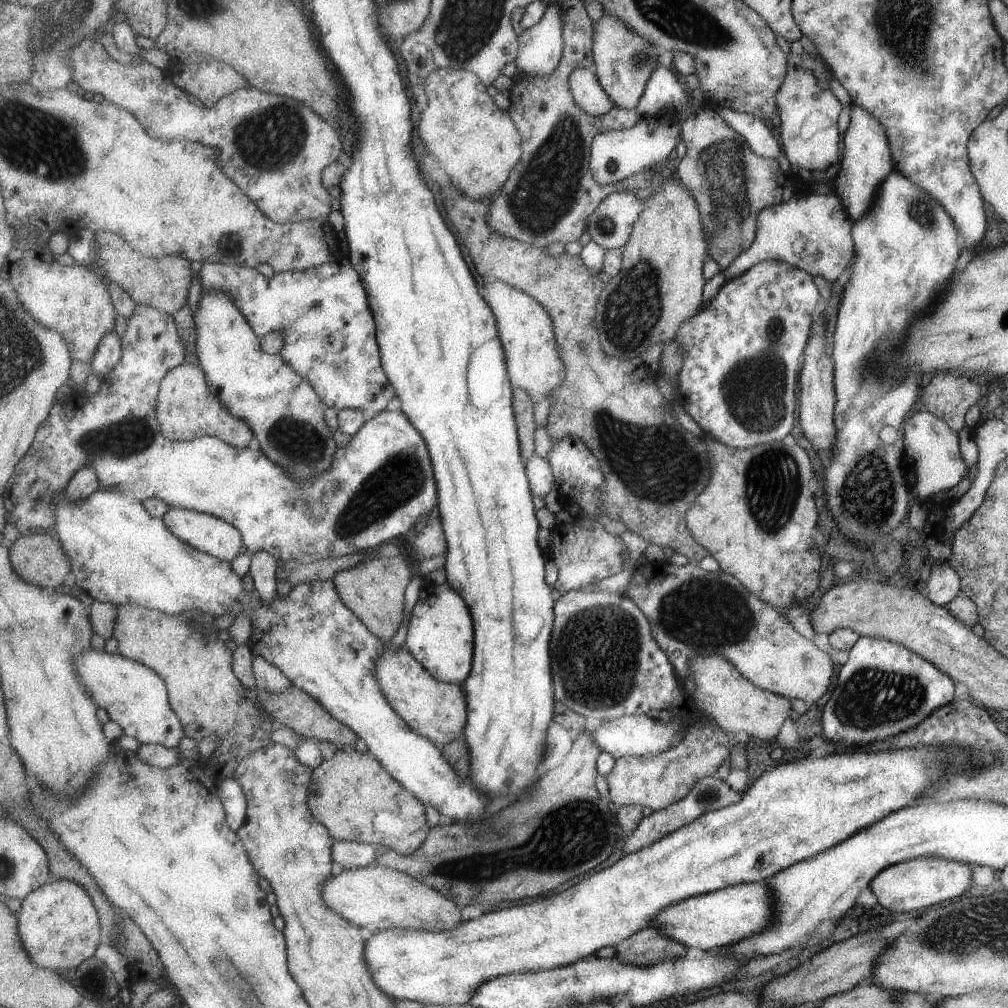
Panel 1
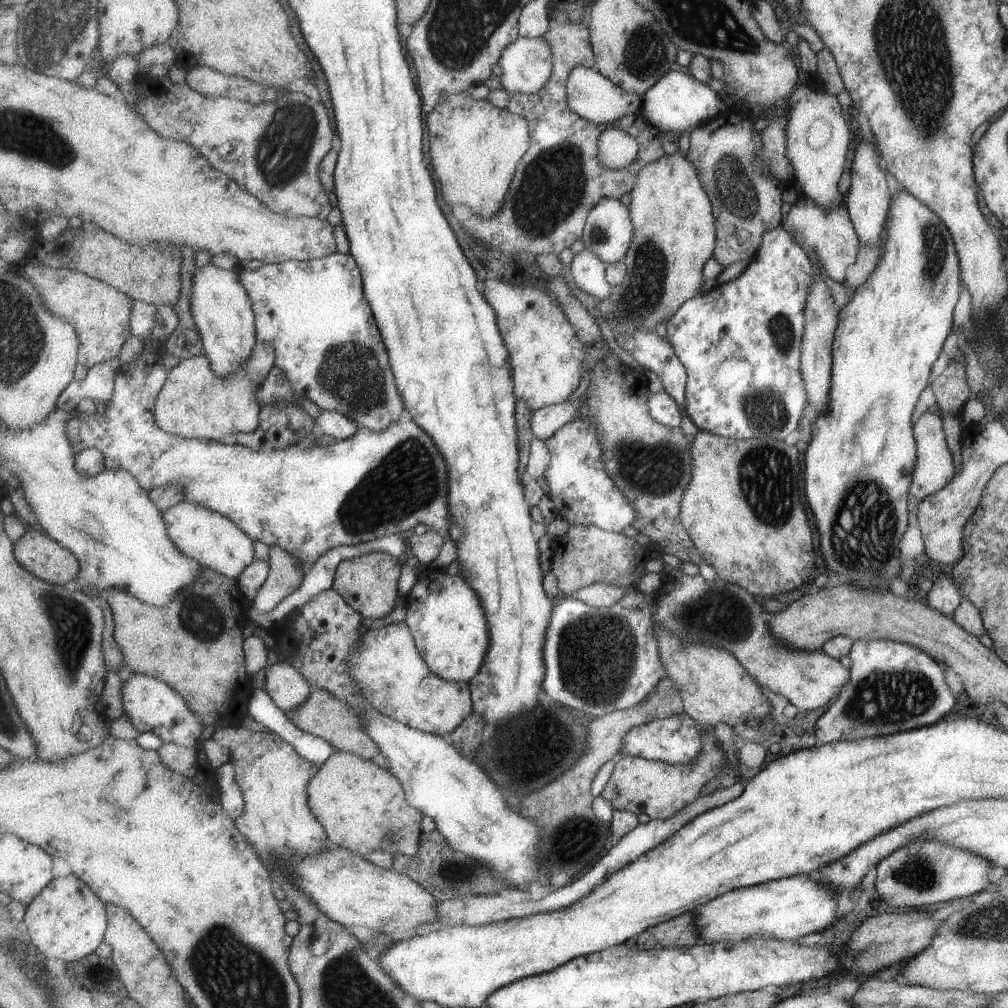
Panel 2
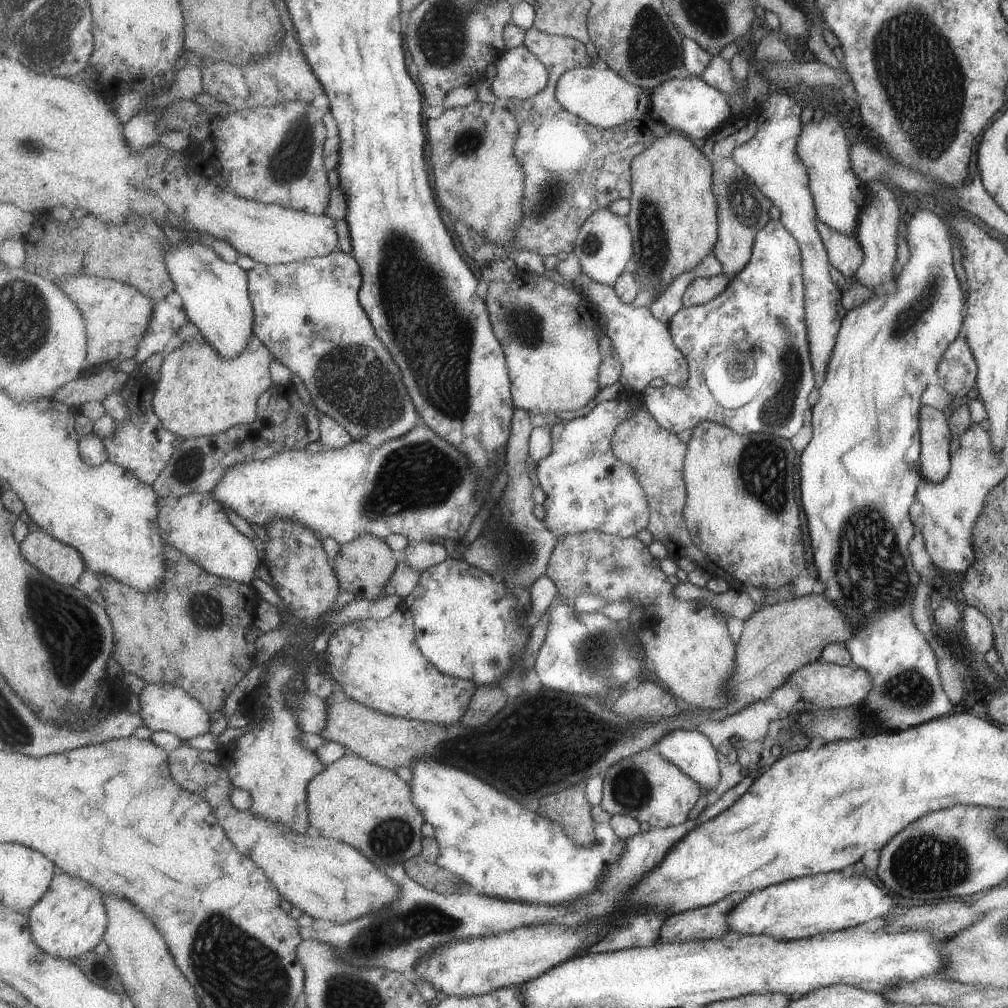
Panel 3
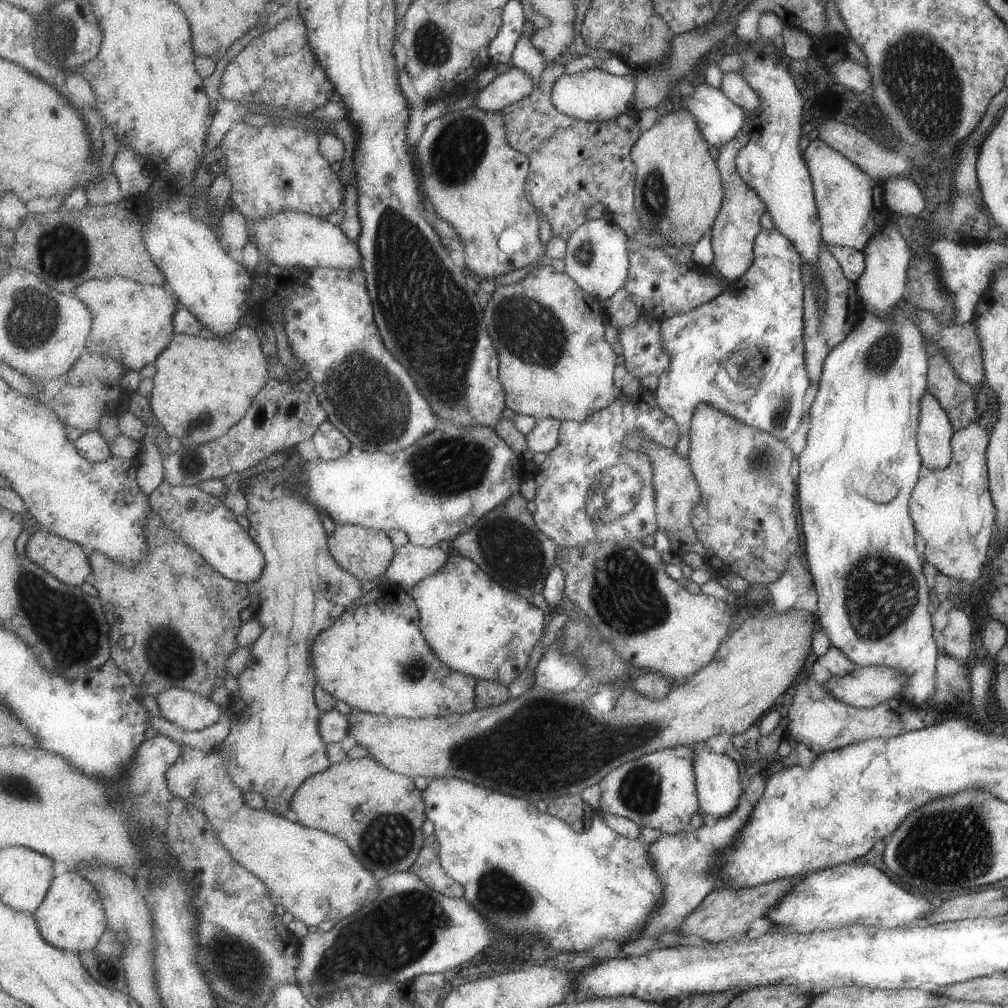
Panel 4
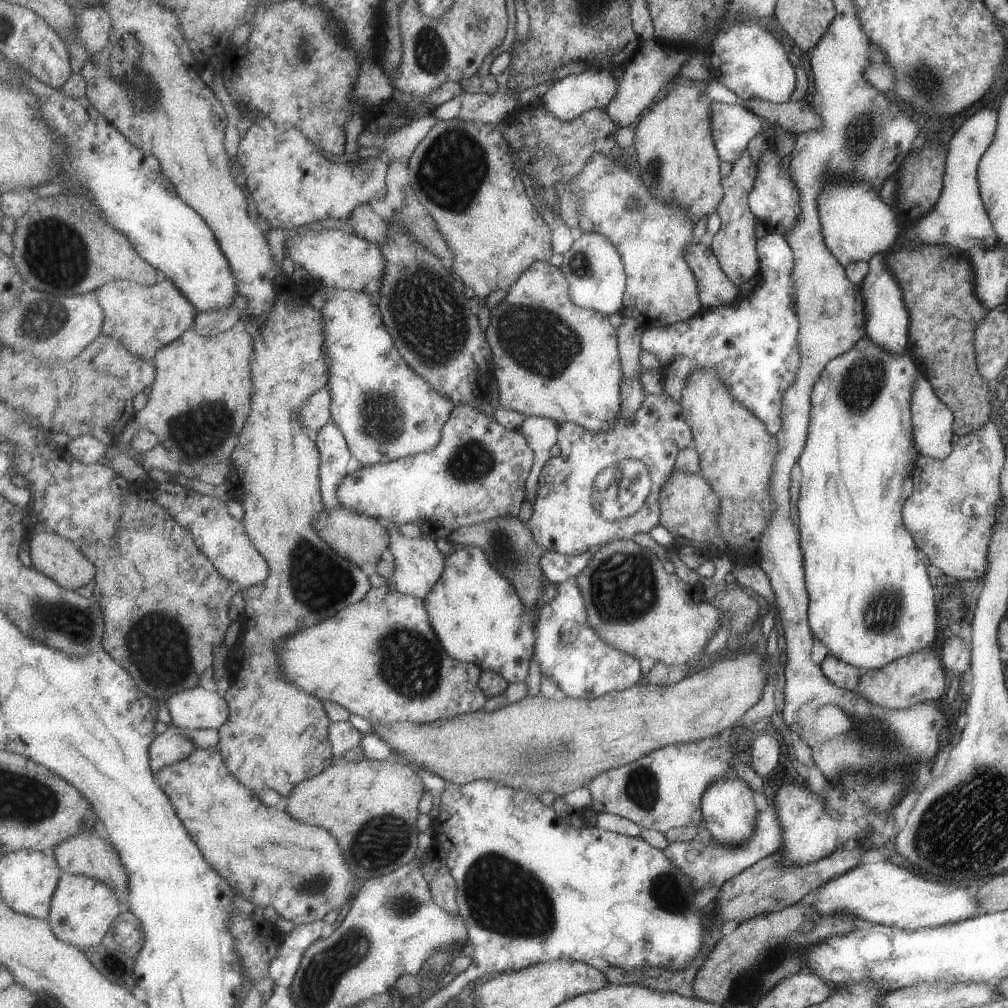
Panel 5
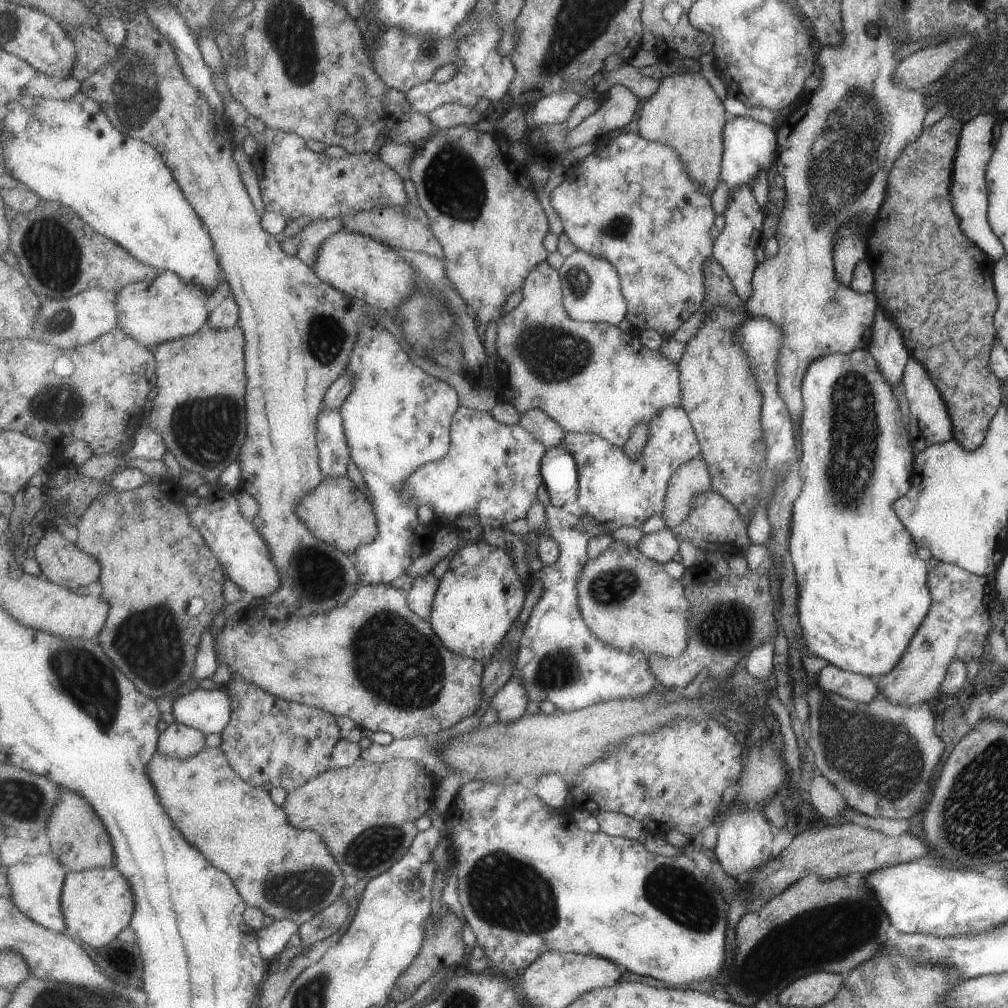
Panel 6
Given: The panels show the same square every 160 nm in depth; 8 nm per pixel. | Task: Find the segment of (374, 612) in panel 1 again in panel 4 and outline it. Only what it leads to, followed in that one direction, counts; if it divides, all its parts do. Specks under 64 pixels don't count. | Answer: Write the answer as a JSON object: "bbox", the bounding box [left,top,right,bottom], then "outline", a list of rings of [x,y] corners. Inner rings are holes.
{"bbox":[328,524,396,580],"outline":[[[339,524],[333,534],[328,534],[330,552],[347,572],[355,574],[362,580],[374,580],[383,577],[391,567],[391,560],[395,556],[396,547],[385,530],[356,526],[355,524]]]}

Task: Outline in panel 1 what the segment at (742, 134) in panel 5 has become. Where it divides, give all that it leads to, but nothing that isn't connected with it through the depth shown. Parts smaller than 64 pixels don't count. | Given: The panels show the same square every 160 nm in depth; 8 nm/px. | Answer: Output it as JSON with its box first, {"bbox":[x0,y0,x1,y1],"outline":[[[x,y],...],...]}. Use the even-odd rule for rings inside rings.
{"bbox":[637,65,691,117],"outline":[[[659,65],[647,81],[645,92],[638,102],[637,112],[644,117],[655,116],[661,111],[677,111],[685,108],[691,95],[677,80],[678,74],[671,68]]]}

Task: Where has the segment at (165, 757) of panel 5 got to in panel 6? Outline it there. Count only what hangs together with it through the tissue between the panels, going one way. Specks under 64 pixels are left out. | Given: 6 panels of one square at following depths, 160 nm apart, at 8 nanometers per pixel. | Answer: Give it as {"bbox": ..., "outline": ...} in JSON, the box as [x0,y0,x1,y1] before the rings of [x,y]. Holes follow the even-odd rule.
{"bbox":[158,722,207,759],"outline":[[[173,722],[160,734],[158,752],[172,759],[190,759],[207,746],[206,738],[196,728]]]}

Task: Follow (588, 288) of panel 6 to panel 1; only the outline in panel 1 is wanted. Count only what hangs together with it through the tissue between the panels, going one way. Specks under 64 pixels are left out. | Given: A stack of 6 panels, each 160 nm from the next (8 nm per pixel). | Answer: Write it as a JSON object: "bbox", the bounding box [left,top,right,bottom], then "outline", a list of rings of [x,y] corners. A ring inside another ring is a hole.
{"bbox":[590,190,645,250],"outline":[[[636,190],[612,192],[590,216],[591,240],[596,240],[605,250],[618,249],[630,242],[635,223],[645,208],[645,200],[637,198]]]}

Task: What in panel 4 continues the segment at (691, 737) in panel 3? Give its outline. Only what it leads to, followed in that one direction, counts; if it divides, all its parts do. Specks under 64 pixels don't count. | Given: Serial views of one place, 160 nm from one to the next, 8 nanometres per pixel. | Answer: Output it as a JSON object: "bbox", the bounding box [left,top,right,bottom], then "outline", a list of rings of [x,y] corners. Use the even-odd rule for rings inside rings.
{"bbox":[692,743,743,821],"outline":[[[710,743],[694,745],[692,748],[695,748],[695,775],[701,806],[700,813],[713,821],[729,816],[737,808],[737,802],[743,792],[739,786],[739,772],[735,760],[731,760],[727,754],[715,752]]]}

